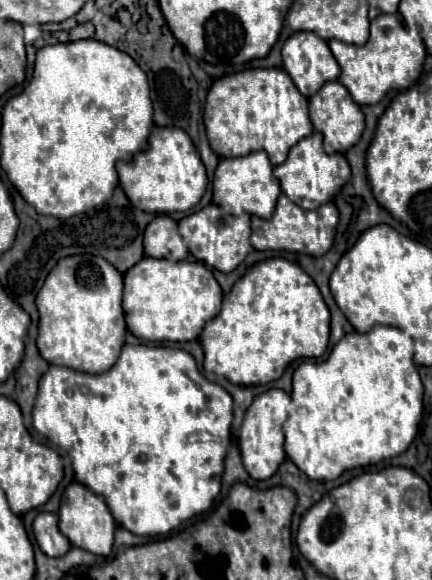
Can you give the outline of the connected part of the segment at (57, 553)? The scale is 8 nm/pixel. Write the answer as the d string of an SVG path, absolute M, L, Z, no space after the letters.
M40 513L34 519L34 537L48 557L62 557L70 549L70 541L58 529L56 513Z

